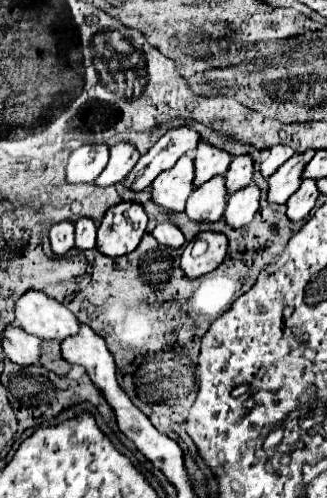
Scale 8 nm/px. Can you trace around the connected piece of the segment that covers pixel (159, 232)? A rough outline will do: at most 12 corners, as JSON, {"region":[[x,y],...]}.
{"region":[[171,222],[157,224],[153,236],[167,248],[185,244],[183,232]]}

